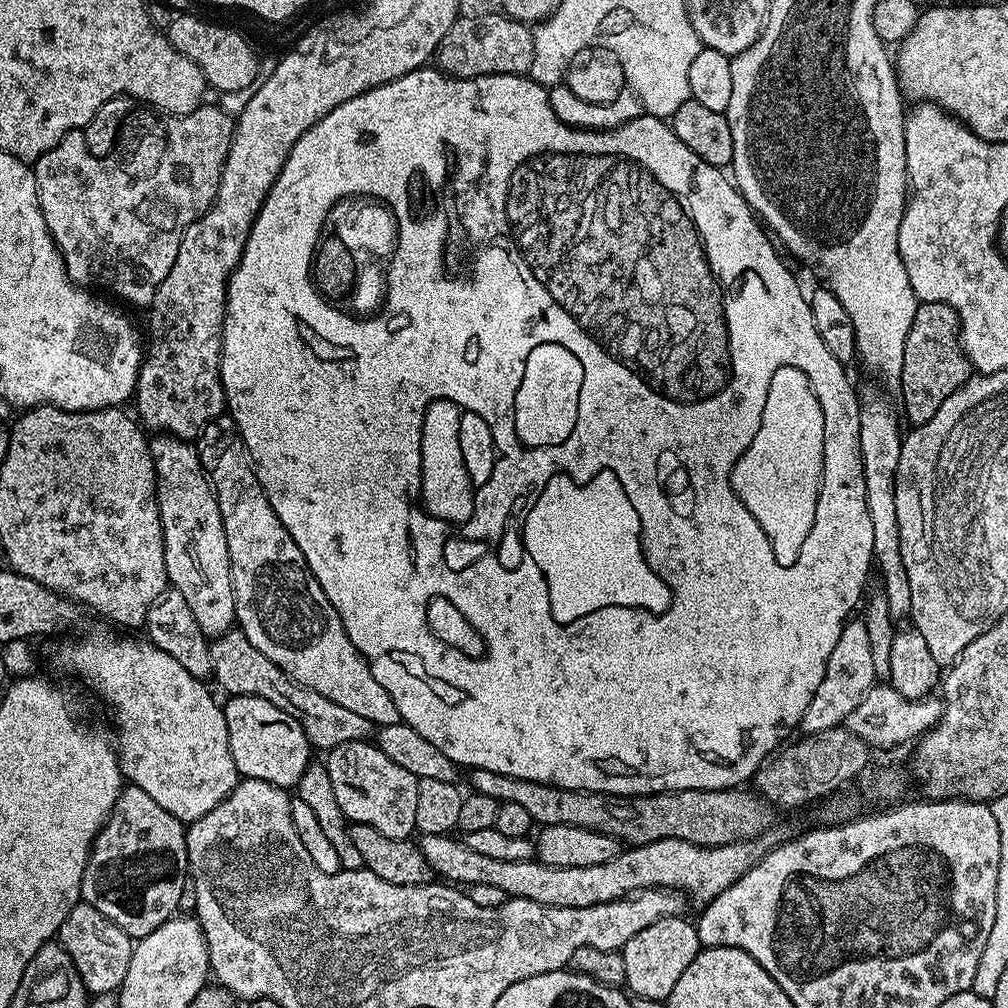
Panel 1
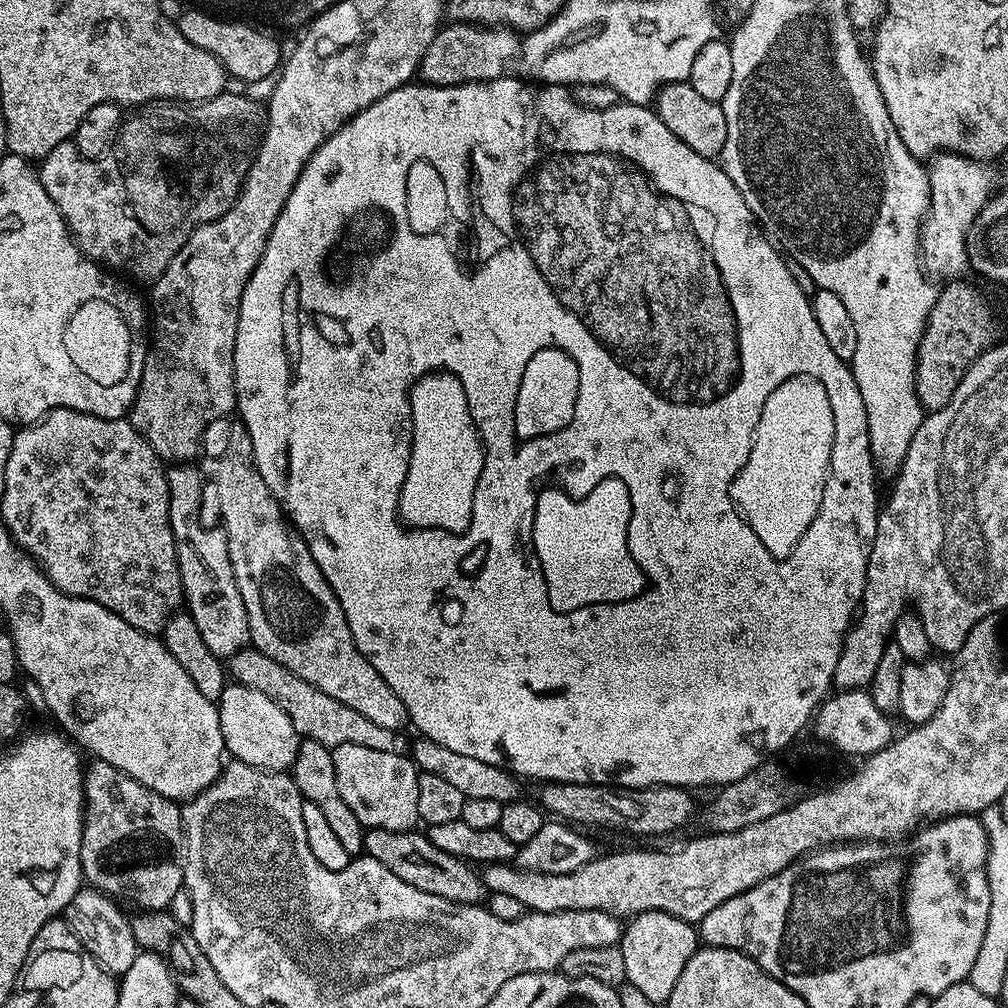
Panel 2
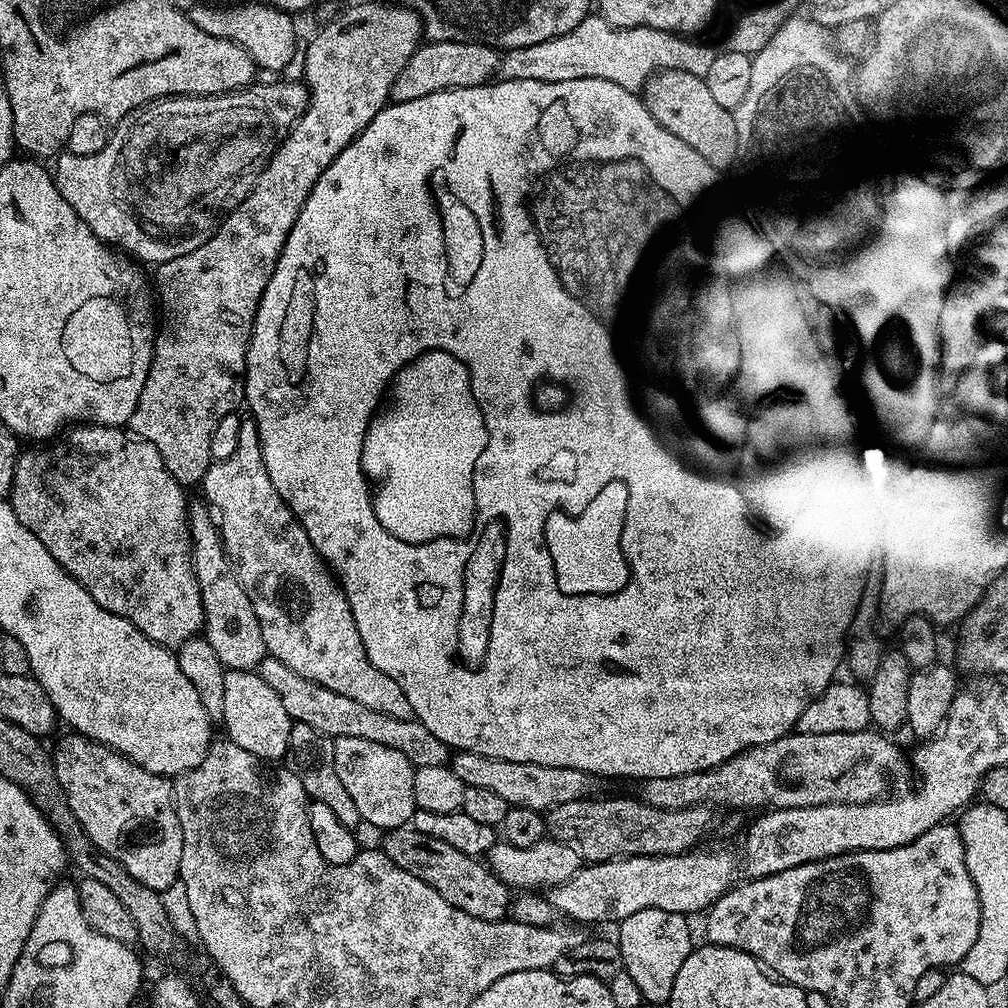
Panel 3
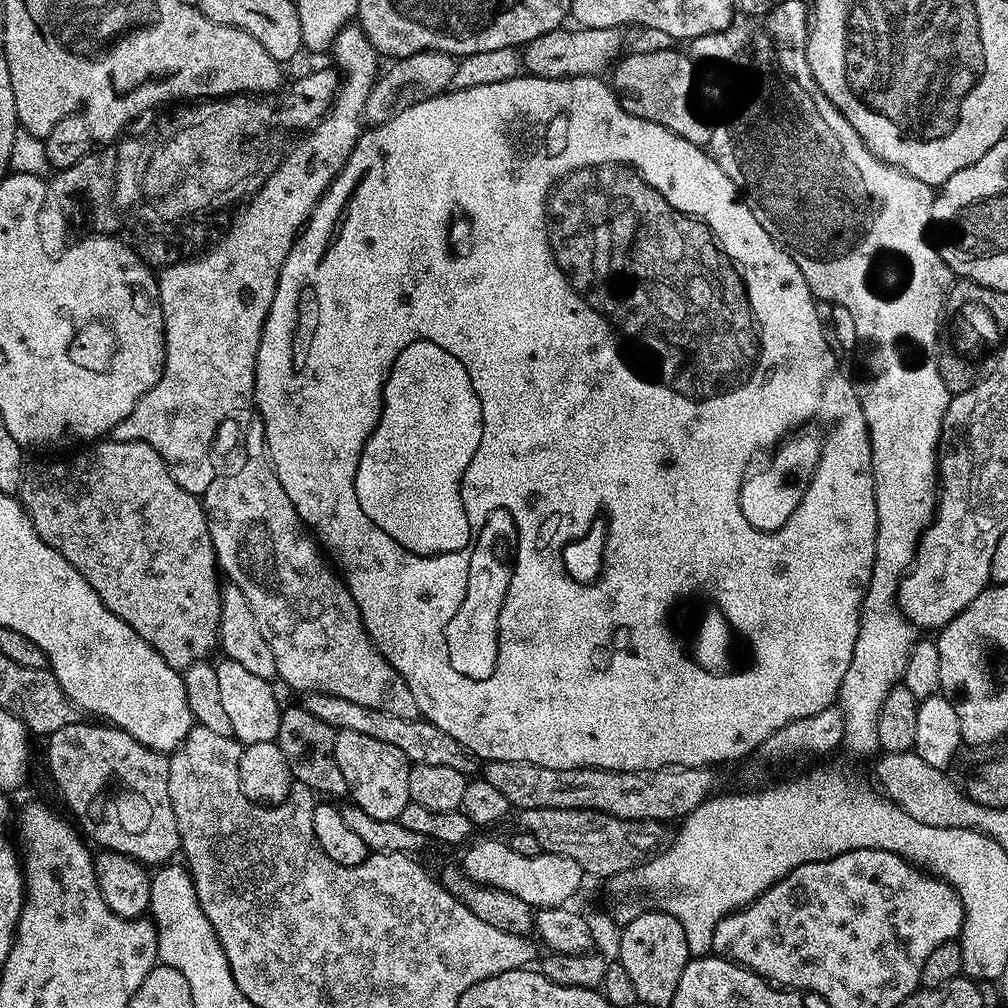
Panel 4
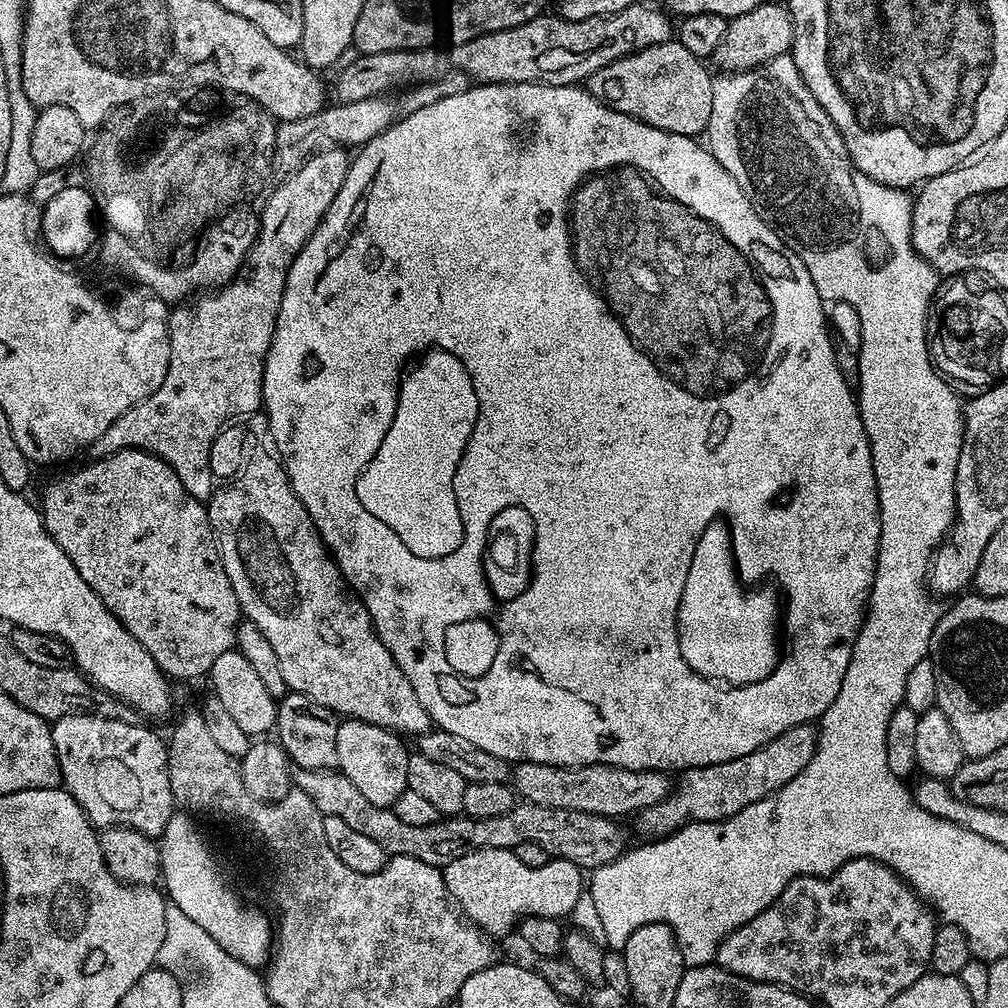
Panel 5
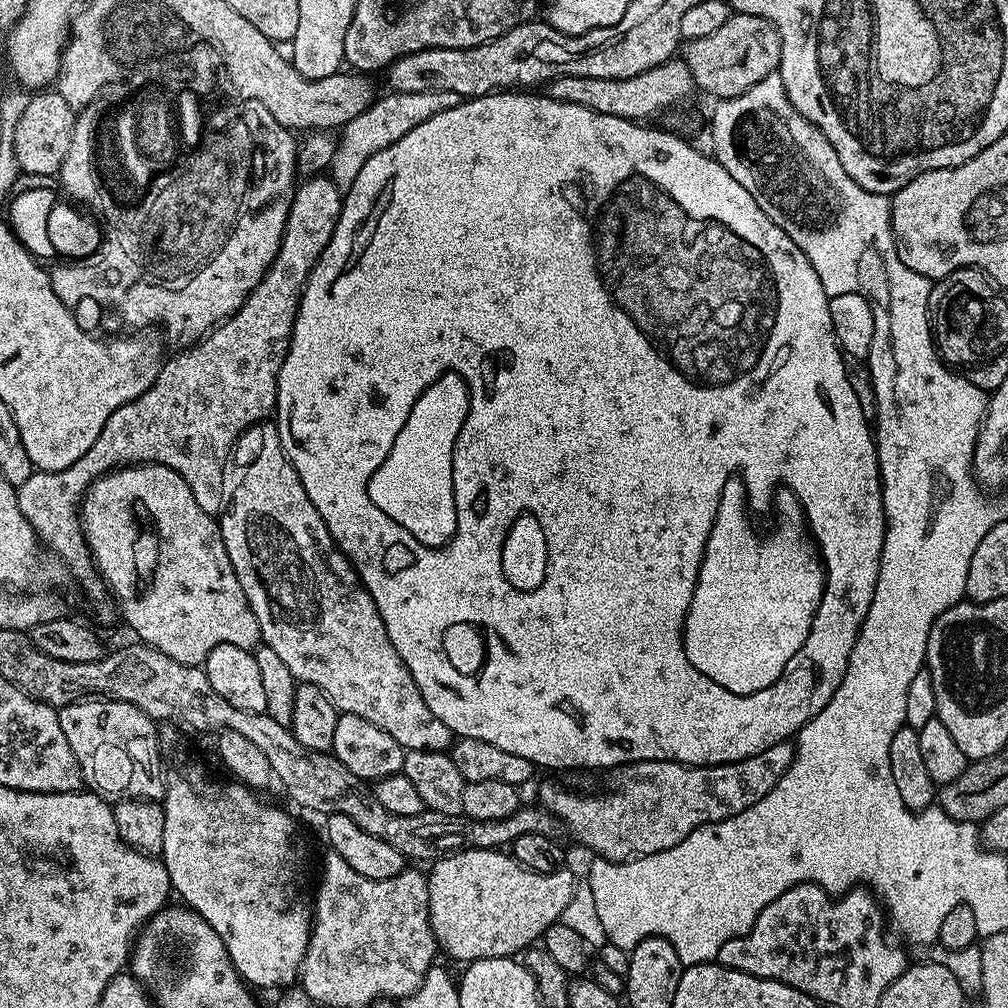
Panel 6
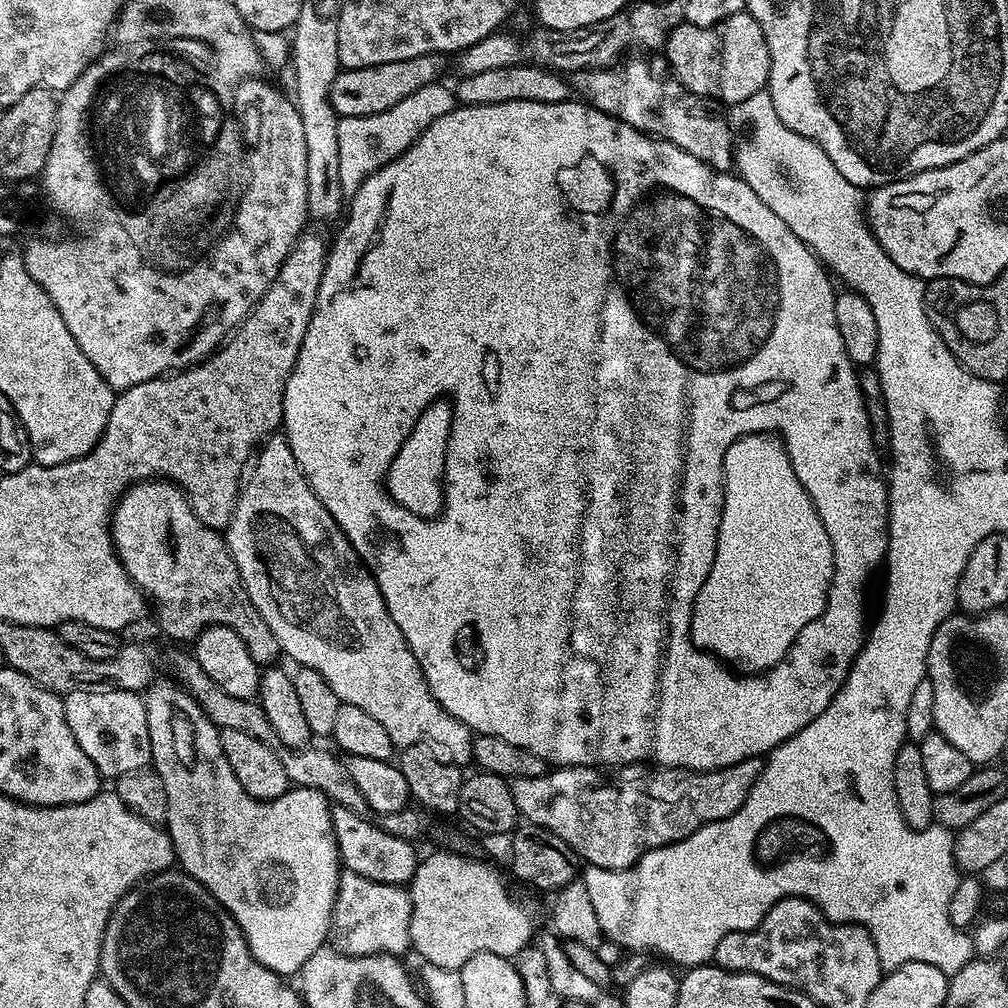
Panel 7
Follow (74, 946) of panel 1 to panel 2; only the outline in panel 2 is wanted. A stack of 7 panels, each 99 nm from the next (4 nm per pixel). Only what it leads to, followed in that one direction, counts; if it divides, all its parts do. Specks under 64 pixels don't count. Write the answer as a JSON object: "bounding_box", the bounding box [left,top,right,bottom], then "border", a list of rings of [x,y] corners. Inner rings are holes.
{"bounding_box":[62,886,138,978],"border":[[[81,886],[74,894],[74,898],[70,898],[62,913],[63,919],[67,920],[78,942],[82,942],[84,951],[89,952],[97,964],[117,978],[124,976],[126,970],[130,970],[138,951],[132,920],[124,917],[124,912],[119,907],[123,908],[113,897],[99,892],[97,888]]]}

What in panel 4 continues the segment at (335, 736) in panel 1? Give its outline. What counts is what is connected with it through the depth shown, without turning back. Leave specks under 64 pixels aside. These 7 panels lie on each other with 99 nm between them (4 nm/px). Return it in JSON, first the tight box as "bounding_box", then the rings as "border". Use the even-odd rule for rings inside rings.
{"bounding_box":[302,692,478,774],"border":[[[309,692],[303,697],[302,707],[310,710],[314,718],[322,718],[326,726],[335,728],[337,732],[342,730],[355,730],[358,734],[366,734],[370,738],[379,738],[382,742],[390,742],[390,746],[398,746],[402,754],[412,764],[425,764],[426,766],[450,766],[450,770],[458,770],[465,774],[472,774],[478,768],[476,755],[462,742],[450,738],[446,730],[438,730],[430,721],[423,718],[411,720],[410,718],[398,718],[393,714],[386,714],[382,710],[370,710],[370,706],[358,706],[358,702],[346,702],[346,698],[334,698],[330,694],[321,692]]]}

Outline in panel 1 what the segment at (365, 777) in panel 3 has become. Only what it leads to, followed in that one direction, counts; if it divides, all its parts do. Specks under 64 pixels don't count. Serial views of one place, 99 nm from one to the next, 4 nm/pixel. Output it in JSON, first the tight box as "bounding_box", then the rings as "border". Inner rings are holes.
{"bounding_box":[326,740,418,840],"border":[[[368,740],[342,742],[342,746],[327,749],[326,756],[338,806],[342,806],[352,824],[374,826],[374,830],[382,830],[386,838],[399,840],[407,840],[416,832],[418,780],[410,770],[402,770],[402,766],[390,762],[390,758]]]}

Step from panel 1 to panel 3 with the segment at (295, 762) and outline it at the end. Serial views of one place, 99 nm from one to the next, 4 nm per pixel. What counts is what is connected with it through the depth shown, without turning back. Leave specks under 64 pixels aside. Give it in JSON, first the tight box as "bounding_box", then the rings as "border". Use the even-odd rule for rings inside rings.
{"bounding_box":[222,670,294,761],"border":[[[242,670],[225,671],[226,699],[222,701],[224,719],[222,727],[225,728],[227,739],[234,741],[242,750],[250,750],[250,754],[257,761],[280,760],[283,761],[288,754],[290,730],[294,721],[286,709],[282,707],[278,694],[262,682],[259,671],[243,672]]]}

